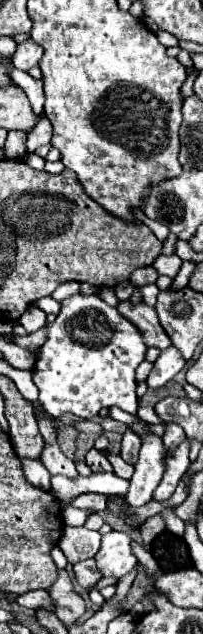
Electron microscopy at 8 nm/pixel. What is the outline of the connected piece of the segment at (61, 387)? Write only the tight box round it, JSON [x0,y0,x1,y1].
[33,295,147,419]

